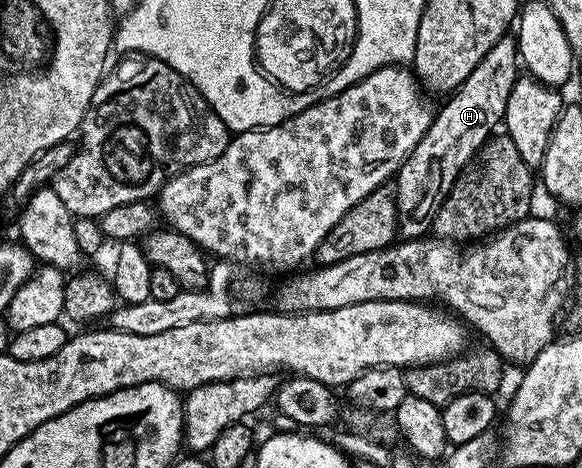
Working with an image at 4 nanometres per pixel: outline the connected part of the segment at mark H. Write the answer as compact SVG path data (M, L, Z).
M512 34L503 36L501 40L494 42L494 46L490 46L490 54L486 54L486 58L482 58L482 62L478 62L478 66L470 70L470 78L466 78L466 82L462 82L445 99L448 101L441 108L439 105L430 130L426 130L422 142L414 146L407 162L394 177L401 237L418 240L432 232L432 223L442 202L457 180L465 175L469 165L477 159L480 149L501 127L510 90L514 90L521 72L522 61L516 46L516 37Z

